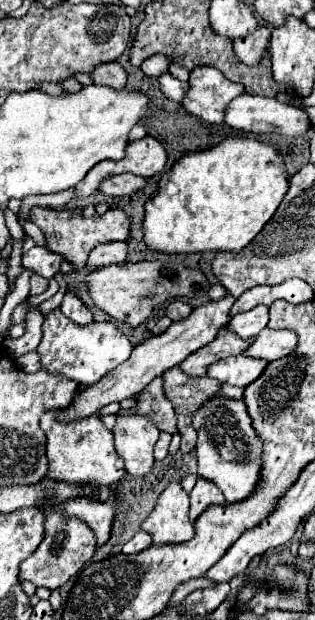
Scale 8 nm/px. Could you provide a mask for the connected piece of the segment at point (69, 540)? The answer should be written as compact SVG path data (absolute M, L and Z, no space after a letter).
M60 514L46 516L46 536L36 552L20 564L20 578L32 582L34 586L44 586L56 590L64 586L76 572L80 572L92 558L96 550L96 536L94 532L82 522L64 518Z

